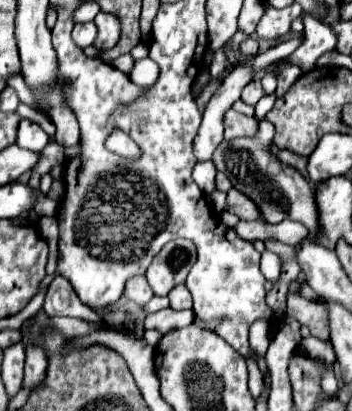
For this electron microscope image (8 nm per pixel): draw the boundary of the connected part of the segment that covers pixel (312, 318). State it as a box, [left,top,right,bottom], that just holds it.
[286,281,328,339]

